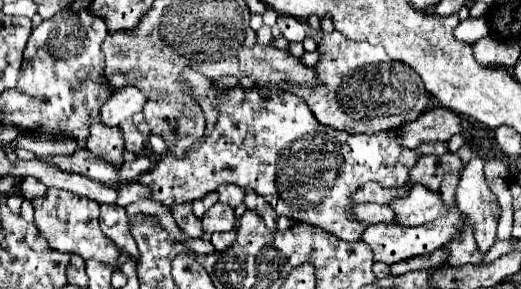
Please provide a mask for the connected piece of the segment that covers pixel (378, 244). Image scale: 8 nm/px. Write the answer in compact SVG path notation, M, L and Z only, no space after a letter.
M447 173L441 181L439 189L447 189L447 193L439 193L443 197L443 203L449 207L445 217L439 217L427 225L419 225L419 227L395 227L393 223L379 223L379 225L369 225L365 227L361 239L373 249L375 261L383 261L387 265L397 263L397 261L405 261L417 255L429 255L435 249L447 245L453 239L459 239L461 231L463 231L463 223L459 221L459 209L455 207L455 189L459 183L459 173Z

